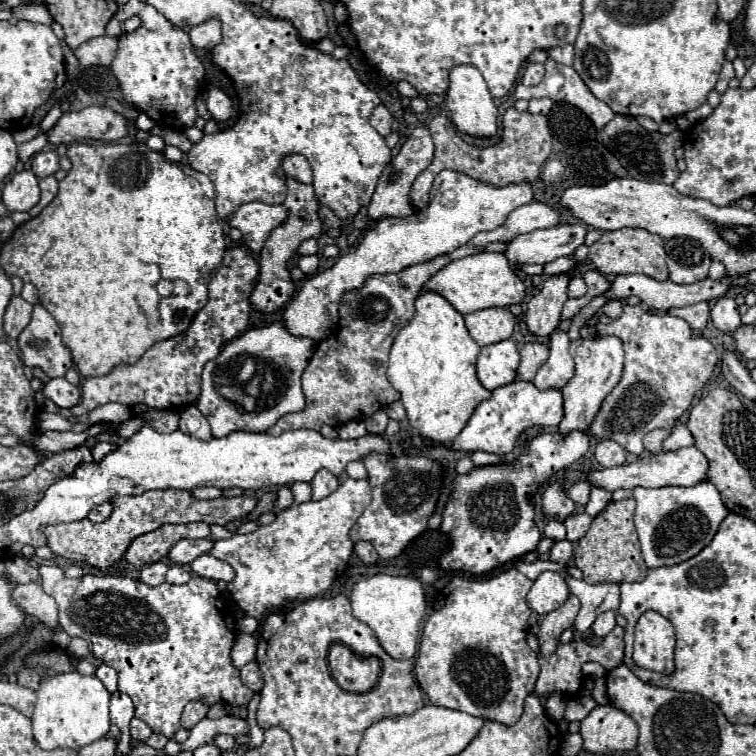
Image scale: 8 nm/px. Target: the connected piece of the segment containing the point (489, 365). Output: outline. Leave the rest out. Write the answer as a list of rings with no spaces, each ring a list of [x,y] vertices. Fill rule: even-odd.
[[[503,340],[481,348],[477,358],[477,376],[487,390],[511,384],[517,378],[521,356],[513,340]]]

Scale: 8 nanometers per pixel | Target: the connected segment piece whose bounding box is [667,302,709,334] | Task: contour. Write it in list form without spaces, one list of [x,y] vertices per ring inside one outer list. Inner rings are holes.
[[[703,302],[703,304],[683,306],[683,308],[671,308],[671,310],[667,310],[667,314],[683,318],[685,322],[689,322],[689,326],[693,328],[695,334],[701,334],[701,330],[707,324],[707,318],[709,318],[709,306],[707,306],[707,302]]]

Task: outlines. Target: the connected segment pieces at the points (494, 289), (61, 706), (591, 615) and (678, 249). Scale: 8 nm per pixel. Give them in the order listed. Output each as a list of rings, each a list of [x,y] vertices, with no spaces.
[[[479,252],[459,260],[451,260],[447,266],[443,266],[437,274],[431,276],[431,280],[423,286],[423,290],[441,294],[463,316],[491,306],[521,304],[525,296],[525,284],[509,268],[509,262],[501,252]]]
[[[67,672],[43,678],[37,688],[37,704],[31,716],[37,744],[43,750],[77,750],[99,738],[105,738],[109,732],[109,698],[111,694],[95,674],[83,676],[79,672]]]
[[[561,570],[561,576],[565,578],[569,592],[581,600],[581,610],[573,624],[575,630],[585,632],[601,612],[619,608],[619,584],[611,584],[611,582],[589,584],[569,576],[567,570]]]
[[[671,238],[665,242],[669,280],[677,284],[693,284],[707,278],[711,256],[703,252],[699,242],[691,238]]]

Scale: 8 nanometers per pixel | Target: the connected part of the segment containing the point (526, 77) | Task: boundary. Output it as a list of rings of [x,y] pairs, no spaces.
[[[529,64],[523,72],[523,78],[521,82],[527,84],[527,86],[537,86],[545,76],[545,66],[543,64]]]

